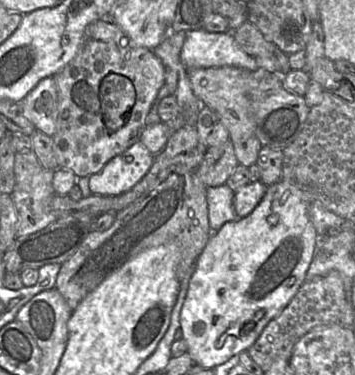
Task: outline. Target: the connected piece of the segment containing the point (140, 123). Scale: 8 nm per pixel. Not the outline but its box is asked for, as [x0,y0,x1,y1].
[53,19,165,177]

